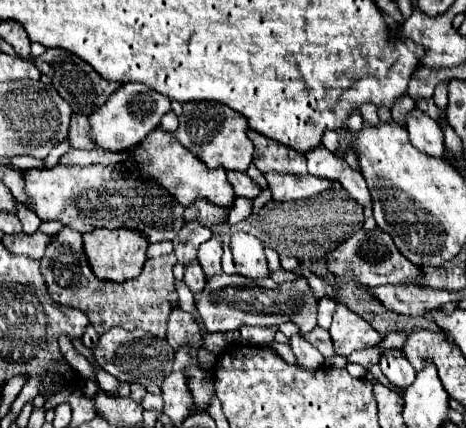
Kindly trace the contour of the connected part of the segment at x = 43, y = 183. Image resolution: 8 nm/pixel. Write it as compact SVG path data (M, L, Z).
M55 166L55 168L31 168L21 174L27 200L25 208L33 210L43 222L59 220L81 234L95 228L121 228L129 226L149 236L149 242L173 240L183 226L183 206L175 202L171 194L165 194L153 182L143 182L135 174L113 178L111 166Z

